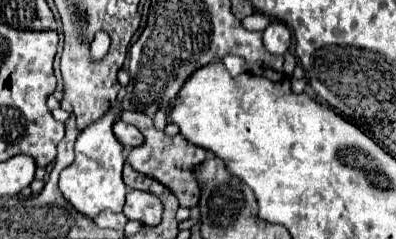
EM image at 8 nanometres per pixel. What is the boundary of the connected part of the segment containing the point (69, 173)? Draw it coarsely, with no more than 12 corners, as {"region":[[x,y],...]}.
{"region":[[109,108],[75,142],[59,190],[85,216],[121,212],[123,144]]}

